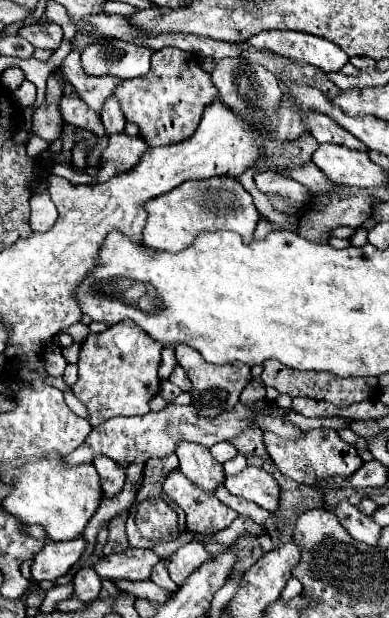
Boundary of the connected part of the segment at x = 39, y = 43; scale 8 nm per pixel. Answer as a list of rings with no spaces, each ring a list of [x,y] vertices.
[[[38,22],[38,24],[30,24],[30,26],[22,26],[18,30],[18,34],[22,38],[26,38],[32,46],[48,48],[52,52],[58,50],[58,46],[62,42],[62,28],[52,22]]]

